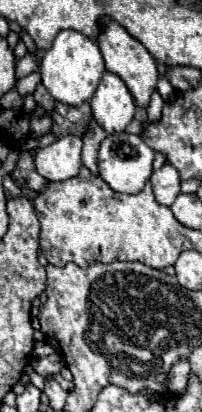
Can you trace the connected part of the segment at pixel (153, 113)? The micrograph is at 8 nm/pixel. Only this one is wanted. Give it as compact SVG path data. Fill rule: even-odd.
M154 91L154 93L152 93L152 99L150 99L148 107L146 107L146 111L148 111L148 121L158 121L158 119L160 119L162 103L164 103L164 101L162 101L160 93L158 93L158 91Z

